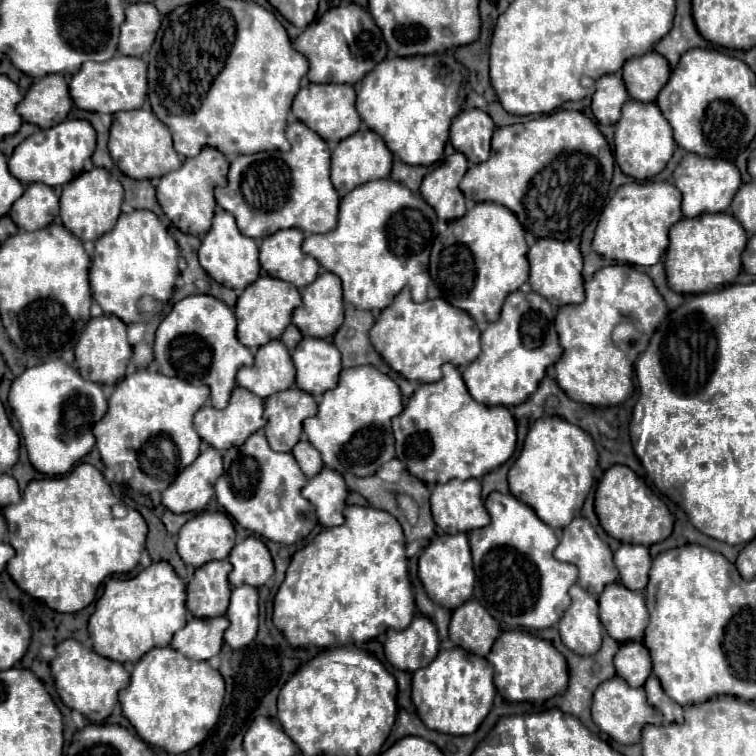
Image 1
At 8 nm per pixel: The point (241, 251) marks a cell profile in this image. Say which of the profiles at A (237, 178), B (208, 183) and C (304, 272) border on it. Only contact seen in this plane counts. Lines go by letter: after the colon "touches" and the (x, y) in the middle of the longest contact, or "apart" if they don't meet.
A: touches (236, 223)
B: touches (211, 223)
C: touches (258, 258)

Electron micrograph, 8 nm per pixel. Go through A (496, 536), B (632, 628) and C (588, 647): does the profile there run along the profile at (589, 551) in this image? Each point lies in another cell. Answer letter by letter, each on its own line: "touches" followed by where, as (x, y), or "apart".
A: touches (565, 561)
B: touches (607, 585)
C: touches (586, 590)

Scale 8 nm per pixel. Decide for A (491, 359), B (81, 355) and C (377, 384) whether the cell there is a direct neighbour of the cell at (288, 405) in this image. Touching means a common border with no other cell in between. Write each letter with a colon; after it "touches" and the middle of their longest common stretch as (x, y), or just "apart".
A: apart
B: apart
C: touches (311, 416)

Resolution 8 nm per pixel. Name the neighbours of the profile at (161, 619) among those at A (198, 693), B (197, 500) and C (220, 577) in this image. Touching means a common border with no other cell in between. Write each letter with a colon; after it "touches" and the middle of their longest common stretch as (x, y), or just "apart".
A: touches (151, 649)
B: apart
C: touches (186, 598)

